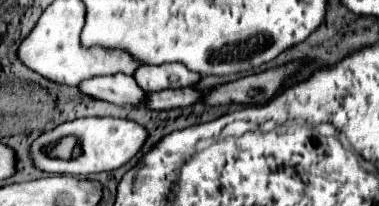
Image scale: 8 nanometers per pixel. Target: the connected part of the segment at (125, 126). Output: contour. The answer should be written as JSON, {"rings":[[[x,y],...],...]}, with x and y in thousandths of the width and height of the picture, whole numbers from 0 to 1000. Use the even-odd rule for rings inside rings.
{"rings":[[[206,573],[206,583],[185,583],[169,602],[153,602],[142,631],[127,631],[116,650],[106,650],[74,718],[79,767],[90,786],[90,806],[106,835],[121,845],[153,845],[153,854],[243,854],[259,835],[285,835],[285,825],[306,825],[322,796],[332,796],[380,699],[385,680],[385,631],[348,592],[348,583],[317,583],[317,573]],[[164,660],[201,660],[211,680],[211,728],[216,748],[185,777],[158,777],[148,757],[137,757],[137,728],[148,709],[148,689]]]}

